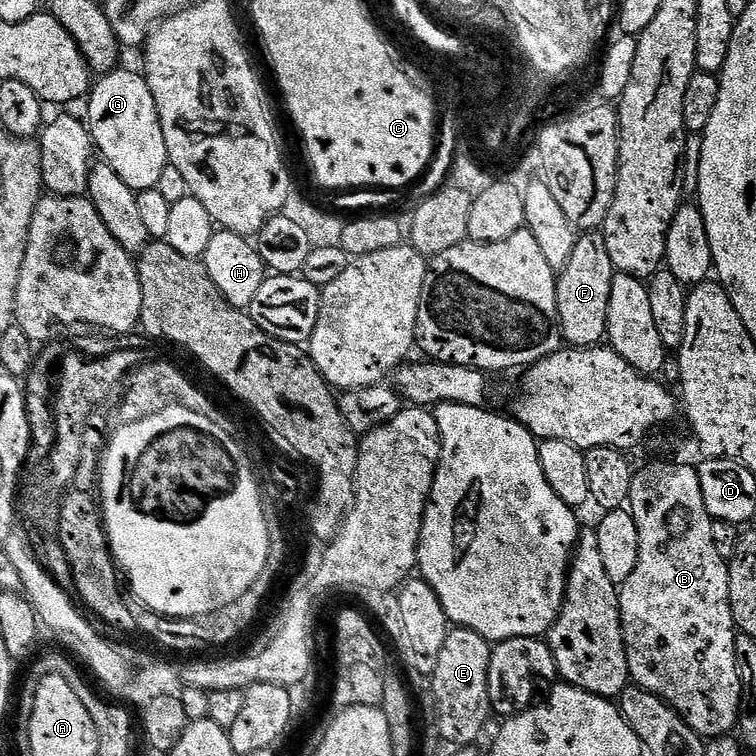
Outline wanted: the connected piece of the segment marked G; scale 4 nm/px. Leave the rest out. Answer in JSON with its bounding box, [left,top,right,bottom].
[86,71,170,194]

